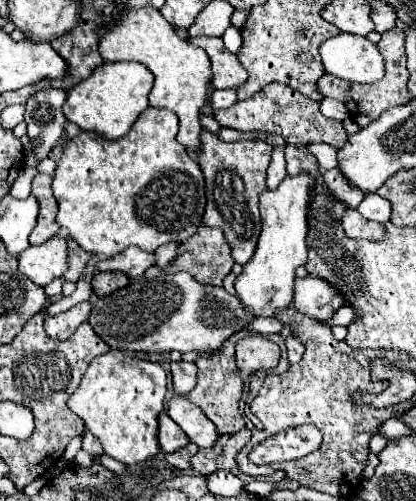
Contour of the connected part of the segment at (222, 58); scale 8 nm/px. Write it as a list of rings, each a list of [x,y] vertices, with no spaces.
[[[198,36],[198,38],[188,38],[188,42],[200,46],[210,56],[210,64],[212,64],[210,84],[214,88],[238,88],[242,82],[246,82],[248,78],[246,70],[242,70],[236,54],[224,48],[222,38]]]

